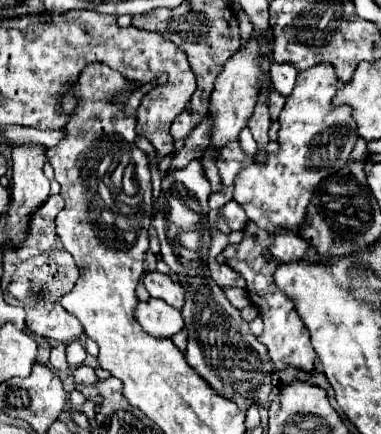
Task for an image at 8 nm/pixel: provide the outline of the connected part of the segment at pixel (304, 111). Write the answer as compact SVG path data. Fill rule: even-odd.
M318 64L300 72L294 92L286 98L278 116L280 150L268 154L264 162L250 164L244 172L236 174L232 198L260 230L270 234L298 230L318 184L346 166L356 144L356 124L352 124L348 108L332 108L332 96L336 90L338 80L330 64Z

